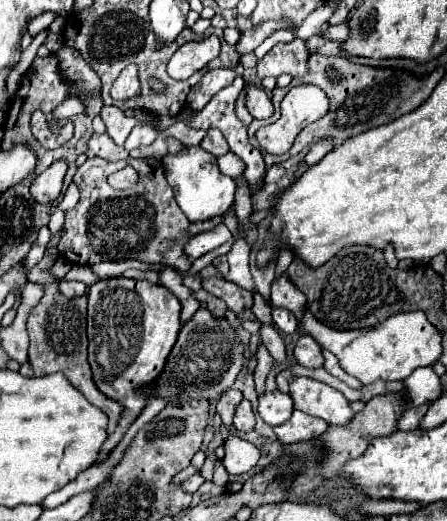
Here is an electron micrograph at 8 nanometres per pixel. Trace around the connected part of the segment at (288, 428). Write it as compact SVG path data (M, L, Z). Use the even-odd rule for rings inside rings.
M293 411L291 419L283 425L273 427L273 431L281 443L299 443L323 435L327 431L327 425L325 421L317 421L315 417L309 417L301 411Z

